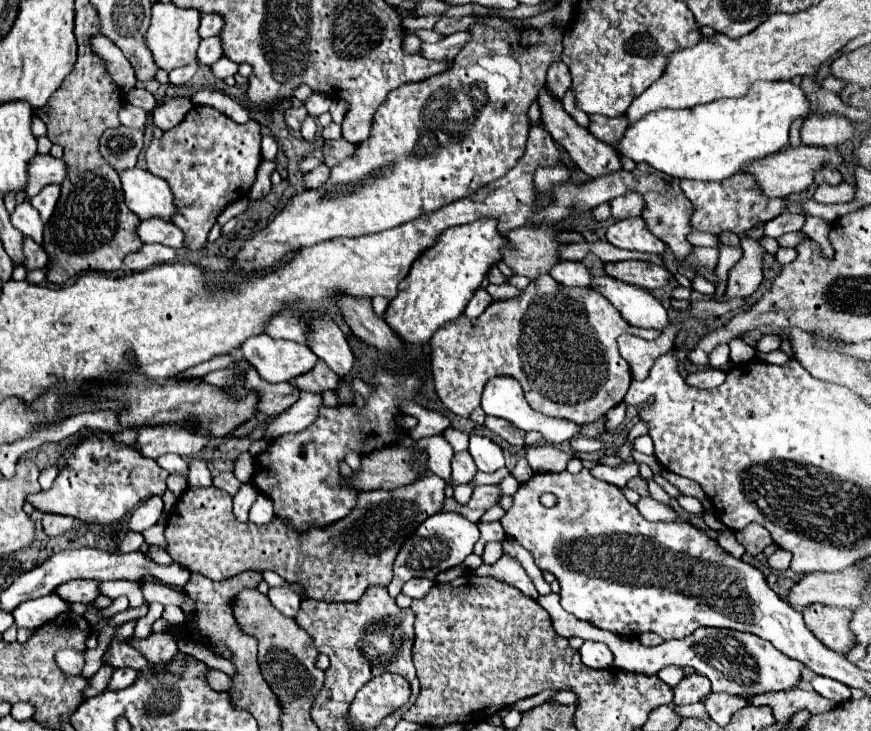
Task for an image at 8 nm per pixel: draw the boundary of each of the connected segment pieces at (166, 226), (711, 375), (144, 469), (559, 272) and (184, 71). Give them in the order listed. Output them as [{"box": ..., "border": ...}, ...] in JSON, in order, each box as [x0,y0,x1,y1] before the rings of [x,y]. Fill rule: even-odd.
[{"box":[138,217,184,249],"border":[[[150,217],[148,221],[140,221],[138,237],[144,243],[160,243],[174,249],[184,247],[182,231],[170,221],[160,221],[160,217]]]},{"box":[684,369,726,389],"border":[[[702,369],[702,371],[696,371],[696,373],[688,375],[684,381],[690,387],[696,387],[696,389],[714,389],[714,387],[722,385],[724,379],[726,379],[726,373],[724,371],[718,371],[718,369]]]},{"box":[26,433,168,525],"border":[[[108,433],[88,435],[74,453],[66,459],[66,465],[60,469],[48,491],[28,495],[26,501],[42,513],[60,513],[80,519],[82,523],[108,525],[120,521],[136,505],[144,503],[154,495],[164,495],[168,471],[158,467],[154,459],[140,457],[128,445],[116,443]]]},{"box":[550,261,590,287],"border":[[[560,261],[554,265],[554,269],[550,271],[552,279],[556,279],[560,285],[564,287],[586,287],[590,281],[590,271],[580,265],[580,263],[568,263],[568,261]]]},{"box":[170,60,199,85],"border":[[[198,60],[192,63],[191,65],[186,65],[180,67],[180,69],[174,69],[174,71],[170,71],[170,83],[172,85],[184,85],[187,84],[190,79],[192,79],[192,75],[196,73],[199,67]]]}]

